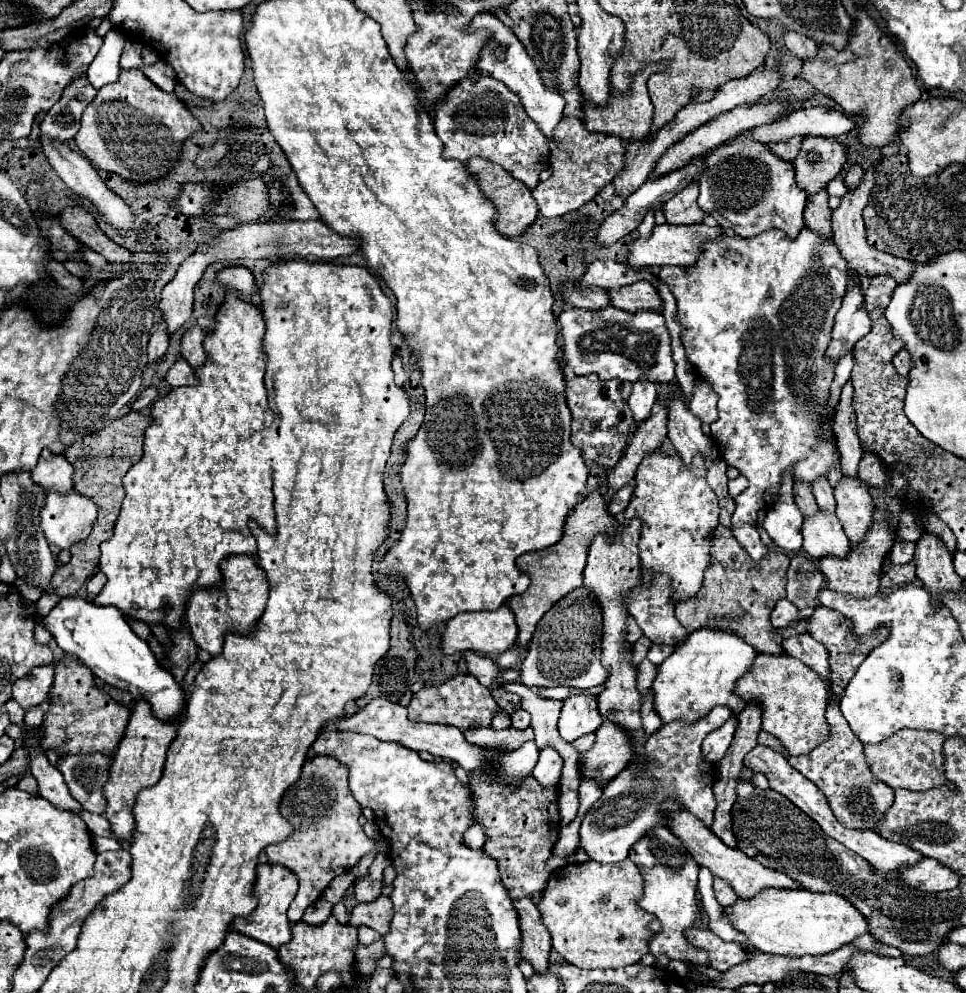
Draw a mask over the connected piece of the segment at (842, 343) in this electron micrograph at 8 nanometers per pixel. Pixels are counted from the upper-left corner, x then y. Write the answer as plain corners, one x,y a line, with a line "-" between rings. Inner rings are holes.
849,275
843,305
835,315
827,357
839,359
847,351
851,351
853,345
869,331
871,331
871,321
869,321
869,313
865,311
863,287
861,283
857,283
855,275

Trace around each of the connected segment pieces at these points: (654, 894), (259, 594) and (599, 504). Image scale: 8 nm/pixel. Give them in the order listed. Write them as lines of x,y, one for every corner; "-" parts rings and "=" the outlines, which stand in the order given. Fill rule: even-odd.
655,827
639,843
633,845
633,849
629,851
629,859
639,867
641,875
645,877
645,895
639,901
641,907
653,913
663,925
663,933
655,935
649,943
651,953
655,957
667,955
670,959
691,961
695,965
709,967
709,957
705,955
705,951
697,951
697,947
689,945
689,941
685,939
685,931
689,927
695,927
703,917
697,901
699,865
693,861
693,855
667,827
=
229,557
221,563
223,571
223,591
217,593
217,589
207,589
207,591
195,591
189,601
187,601
187,611
185,611
185,621
191,631
191,639
199,649
205,649
213,657
217,657
223,649
223,637
227,633
237,633
237,635
249,635
259,617
261,611
267,605
267,591
269,583
265,577
265,571
255,565
251,557
=
601,491
589,493
569,515
569,519
565,523
565,533
559,543
555,543
553,547
547,547
545,551
531,551
531,553
525,553
519,557
517,565
531,577
529,589
525,593
513,595
513,599
509,599
509,607
515,615
515,621
519,627
519,637
517,637
519,645
527,645
539,619
559,599
563,599
563,595
567,595
573,589
583,585
583,567
587,561
587,551
589,551
591,539
595,539
599,533
605,533
607,537
615,535
619,521
617,521
617,517
613,517
607,511
607,505
609,505
609,501
605,499
605,495

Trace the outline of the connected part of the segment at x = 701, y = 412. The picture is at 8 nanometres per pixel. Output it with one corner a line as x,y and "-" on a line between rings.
699,379
689,403
689,411
697,415
703,423
713,423
717,419
717,395
709,389
707,381

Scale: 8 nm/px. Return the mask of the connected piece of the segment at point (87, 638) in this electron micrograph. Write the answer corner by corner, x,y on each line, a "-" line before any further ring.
21,597
21,603
25,609
25,619
33,621
35,627
43,625
53,635
57,645
67,655
85,663
97,679
129,693
133,699
145,699
151,705
151,713
163,723
181,721
187,691
179,685
171,671
157,661
147,641
133,633
125,615
117,611
117,607
95,607
81,597
63,597
51,613
37,615
35,605
29,599

